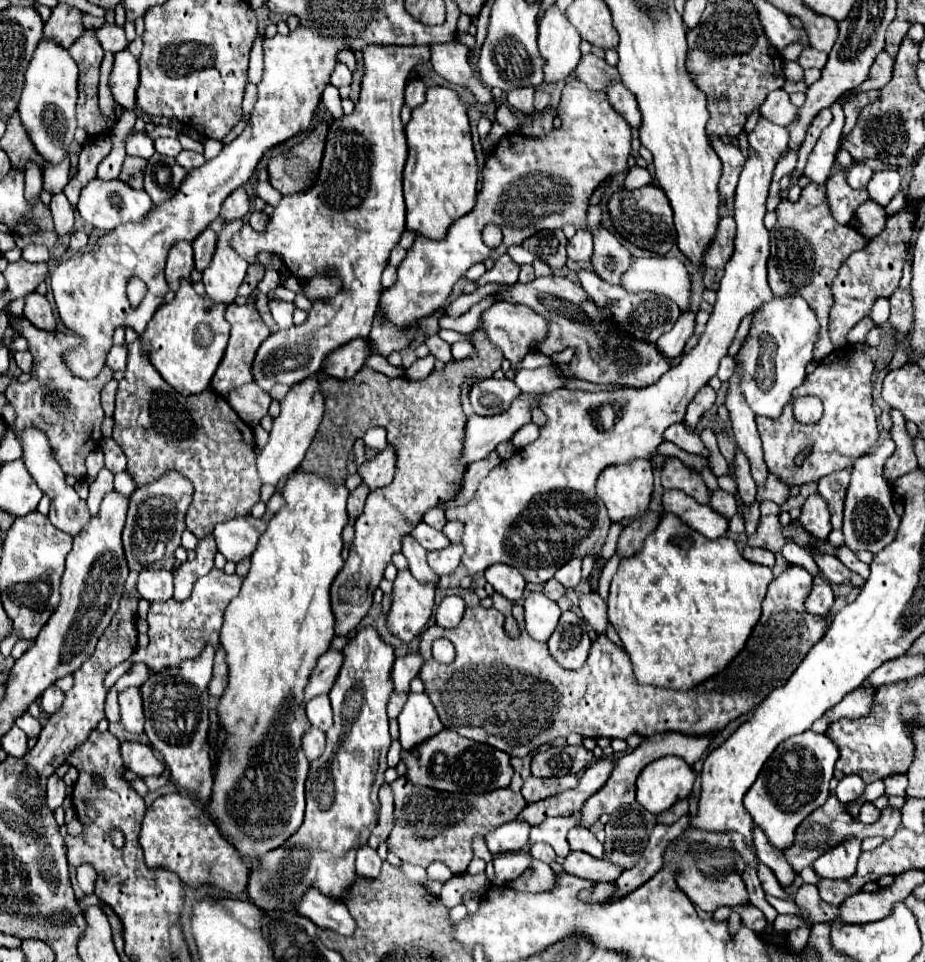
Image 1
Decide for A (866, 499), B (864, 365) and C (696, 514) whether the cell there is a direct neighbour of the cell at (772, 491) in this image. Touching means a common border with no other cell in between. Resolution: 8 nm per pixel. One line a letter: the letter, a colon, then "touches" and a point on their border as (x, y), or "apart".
A: apart
B: touches (781, 478)
C: apart

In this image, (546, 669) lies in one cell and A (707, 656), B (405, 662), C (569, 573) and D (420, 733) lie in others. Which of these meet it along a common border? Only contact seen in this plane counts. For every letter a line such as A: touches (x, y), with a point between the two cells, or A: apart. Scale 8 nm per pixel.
A: touches (715, 672)
B: touches (423, 662)
C: apart
D: touches (434, 708)

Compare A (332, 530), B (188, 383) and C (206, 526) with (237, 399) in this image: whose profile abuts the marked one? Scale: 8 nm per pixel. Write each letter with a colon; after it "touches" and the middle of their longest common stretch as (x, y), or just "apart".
A: apart
B: apart
C: touches (237, 413)

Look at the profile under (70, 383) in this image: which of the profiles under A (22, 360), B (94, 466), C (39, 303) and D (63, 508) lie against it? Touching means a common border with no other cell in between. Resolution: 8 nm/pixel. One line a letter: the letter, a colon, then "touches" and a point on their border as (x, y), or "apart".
A: touches (32, 360)
B: touches (86, 457)
C: touches (35, 325)
D: touches (49, 444)

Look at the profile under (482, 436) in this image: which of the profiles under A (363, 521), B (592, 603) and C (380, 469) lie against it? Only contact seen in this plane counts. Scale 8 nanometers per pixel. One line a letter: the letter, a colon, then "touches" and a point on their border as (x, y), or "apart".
A: touches (461, 446)
B: apart
C: apart

